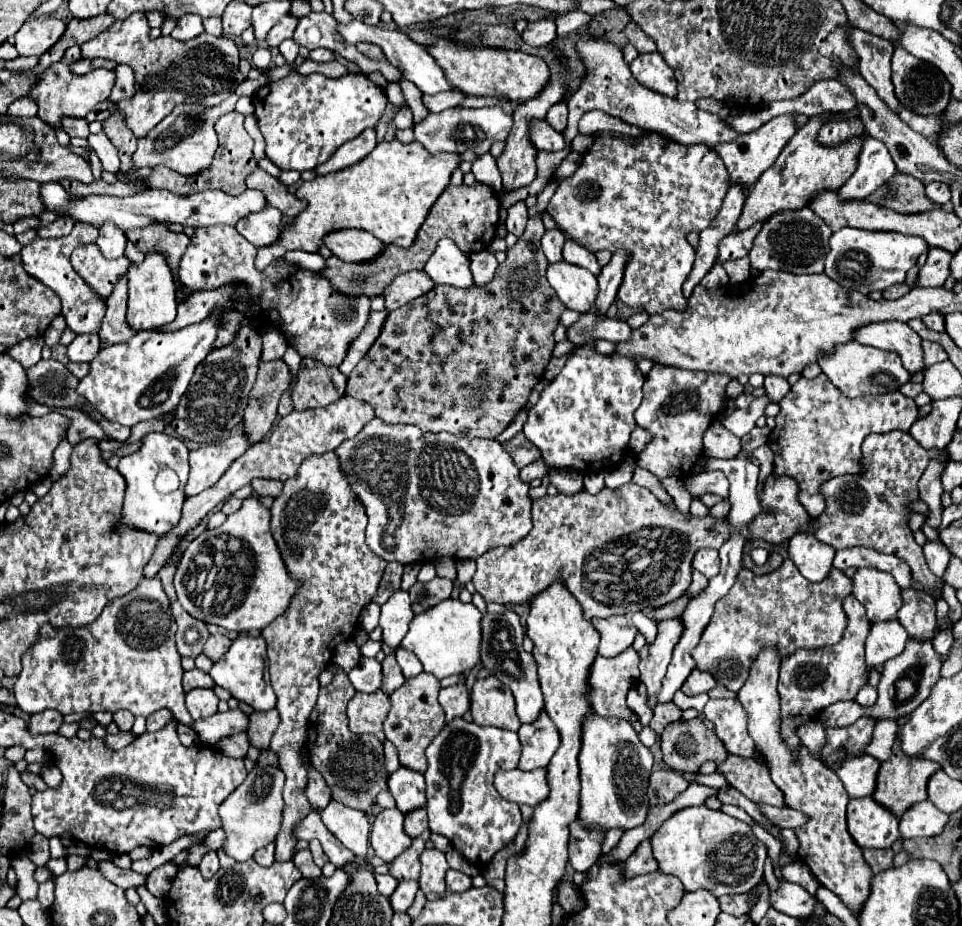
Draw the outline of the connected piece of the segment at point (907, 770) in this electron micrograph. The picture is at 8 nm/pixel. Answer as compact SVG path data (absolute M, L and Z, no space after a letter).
M894 747L894 757L890 757L888 761L884 761L882 767L880 767L880 771L878 771L878 785L876 785L876 791L874 791L872 799L876 799L882 807L890 809L892 815L898 815L898 819L900 819L906 809L910 809L912 805L928 799L928 795L926 795L926 783L928 783L930 775L936 773L938 769L940 769L938 763L926 761L926 759L904 757L902 751L898 747Z

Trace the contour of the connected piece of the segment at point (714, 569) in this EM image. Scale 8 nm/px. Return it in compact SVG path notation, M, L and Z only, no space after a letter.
M702 549L702 551L698 551L694 561L692 561L692 565L694 565L696 571L700 571L708 579L718 575L718 565L720 565L718 551L716 549Z

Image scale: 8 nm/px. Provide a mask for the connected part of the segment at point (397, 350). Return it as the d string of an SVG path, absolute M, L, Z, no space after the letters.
M536 213L534 217L530 217L522 239L518 239L518 243L512 249L508 249L508 259L498 265L496 275L494 275L490 285L486 285L486 287L468 287L468 289L452 289L452 287L438 287L436 285L426 295L406 303L398 311L392 311L388 315L386 323L384 323L384 329L382 329L380 337L374 341L374 345L370 347L366 357L356 365L356 369L348 377L346 395L374 405L376 407L376 417L382 419L384 423L410 423L410 425L420 427L422 431L430 431L430 433L448 431L448 433L452 433L456 437L468 437L468 439L474 439L474 437L494 439L498 433L502 433L510 425L512 417L526 405L532 387L540 381L540 377L544 373L544 367L548 365L548 361L552 357L554 343L556 343L554 341L554 329L558 325L558 315L564 311L562 303L558 303L558 297L554 295L554 289L546 281L548 263L546 263L546 257L542 255L542 245L540 245L540 239L542 239L544 231L546 229L544 229L544 223L542 223L542 215Z

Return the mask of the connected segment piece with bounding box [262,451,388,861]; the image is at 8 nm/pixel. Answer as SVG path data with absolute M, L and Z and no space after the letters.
M334 451L306 457L298 473L284 481L284 489L274 499L270 511L272 535L284 563L288 565L288 571L302 581L298 597L288 611L262 631L268 647L270 683L278 697L276 709L280 711L280 725L272 735L270 747L278 751L286 775L282 789L284 819L276 839L274 859L290 861L296 845L290 831L294 831L298 819L310 813L310 803L306 803L304 795L306 767L302 767L302 753L298 747L302 747L308 737L308 717L320 691L318 675L328 667L338 641L348 637L342 633L354 633L358 629L360 613L376 595L388 563L374 555L364 541L364 505L348 485Z

